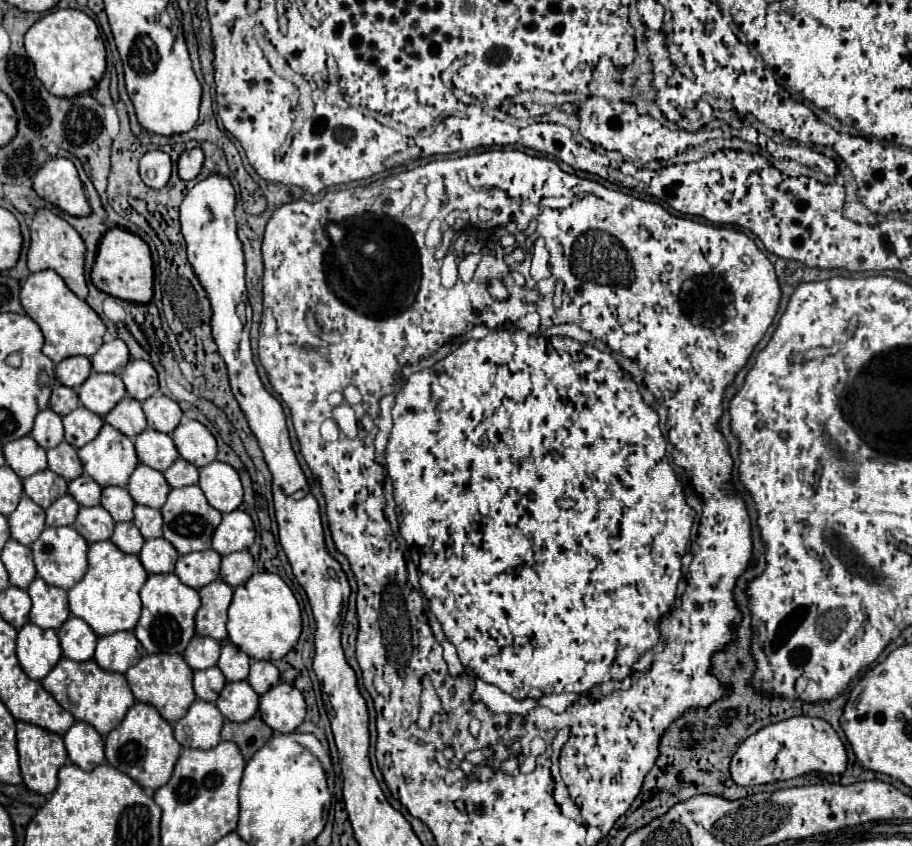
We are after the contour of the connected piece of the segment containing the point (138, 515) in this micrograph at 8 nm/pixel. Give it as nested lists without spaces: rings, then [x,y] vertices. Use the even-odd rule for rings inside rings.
[[[135,505],[135,519],[133,519],[135,527],[141,531],[141,535],[145,539],[151,537],[161,537],[161,511],[159,509],[151,509],[151,507],[143,507],[143,505]]]

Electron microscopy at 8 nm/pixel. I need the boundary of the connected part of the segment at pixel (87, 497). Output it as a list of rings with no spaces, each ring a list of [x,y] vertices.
[[[81,475],[69,483],[69,495],[81,507],[93,507],[93,505],[99,505],[101,487],[89,475]]]

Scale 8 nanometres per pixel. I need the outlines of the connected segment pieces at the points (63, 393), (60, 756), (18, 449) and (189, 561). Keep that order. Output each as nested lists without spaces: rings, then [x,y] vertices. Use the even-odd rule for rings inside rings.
[[[55,385],[53,395],[51,395],[51,401],[49,401],[49,407],[51,407],[57,415],[65,417],[67,413],[71,413],[73,409],[79,407],[79,397],[77,397],[75,389],[65,387],[65,385]]]
[[[17,721],[17,751],[19,751],[19,765],[21,765],[21,777],[25,785],[41,795],[53,793],[57,785],[57,771],[67,761],[67,751],[63,747],[63,739],[57,733],[39,729],[37,725]]]
[[[31,435],[5,443],[3,455],[5,455],[7,465],[17,473],[19,479],[31,477],[33,473],[47,469],[45,449],[39,447]]]
[[[213,549],[187,553],[177,559],[175,575],[189,587],[201,589],[219,577],[221,555]]]

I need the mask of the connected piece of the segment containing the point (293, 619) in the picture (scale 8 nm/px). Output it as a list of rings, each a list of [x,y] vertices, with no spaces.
[[[255,573],[233,593],[227,631],[231,643],[247,653],[251,659],[277,663],[295,647],[301,635],[301,611],[293,591],[275,573]]]

